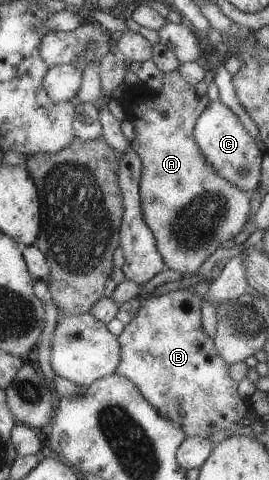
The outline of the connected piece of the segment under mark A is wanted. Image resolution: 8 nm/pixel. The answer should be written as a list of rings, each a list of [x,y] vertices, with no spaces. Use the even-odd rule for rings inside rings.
[[[174,70],[164,74],[163,87],[154,91],[142,82],[127,86],[127,95],[122,99],[126,107],[126,119],[136,126],[136,138],[131,143],[141,157],[141,206],[145,224],[152,230],[156,247],[163,257],[166,267],[192,277],[212,253],[224,241],[234,239],[249,219],[250,197],[218,172],[204,159],[193,136],[196,120],[209,101],[205,96],[198,97],[194,87],[182,79]]]

